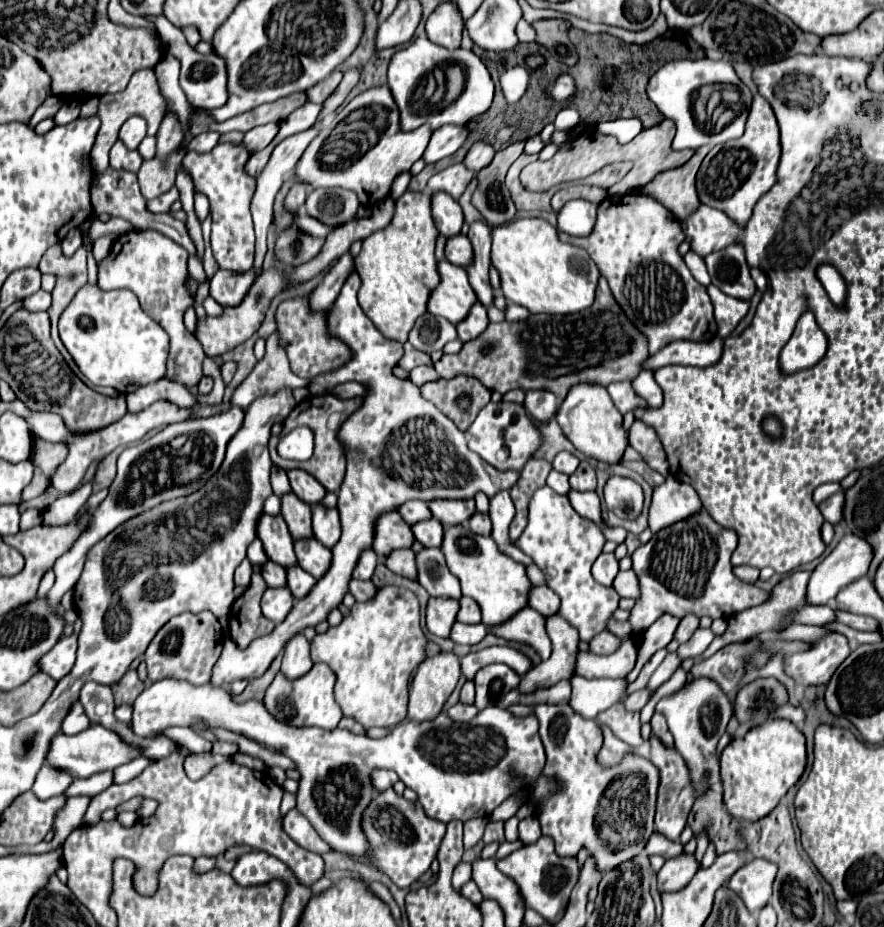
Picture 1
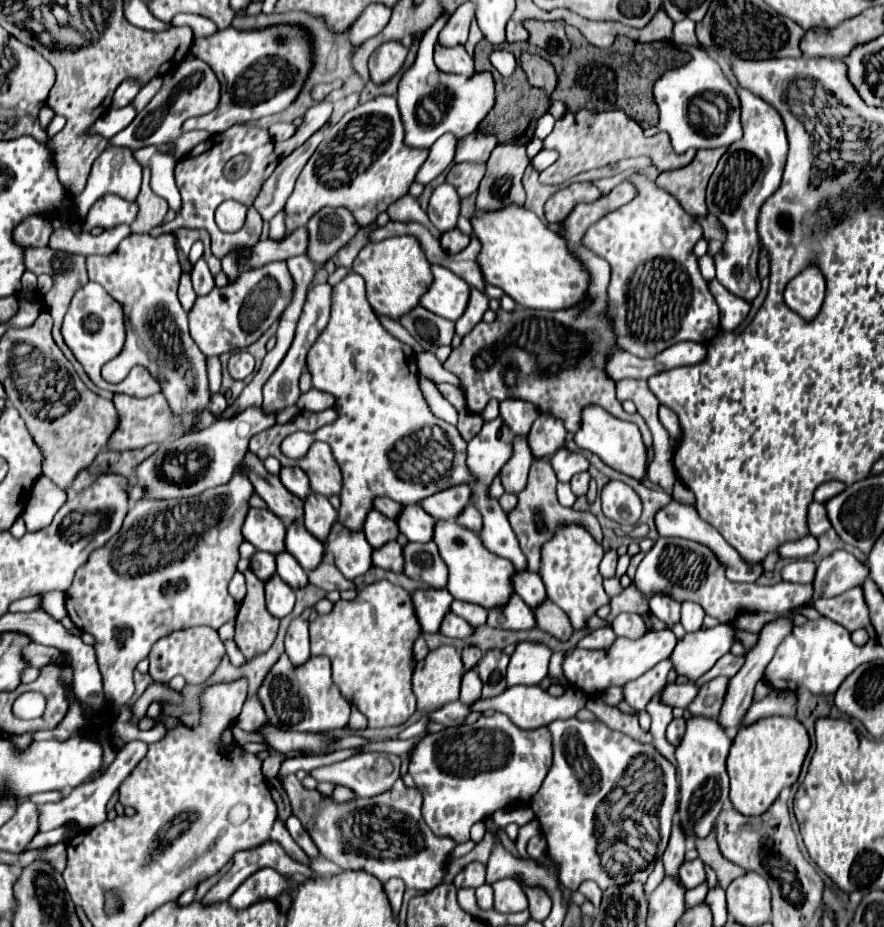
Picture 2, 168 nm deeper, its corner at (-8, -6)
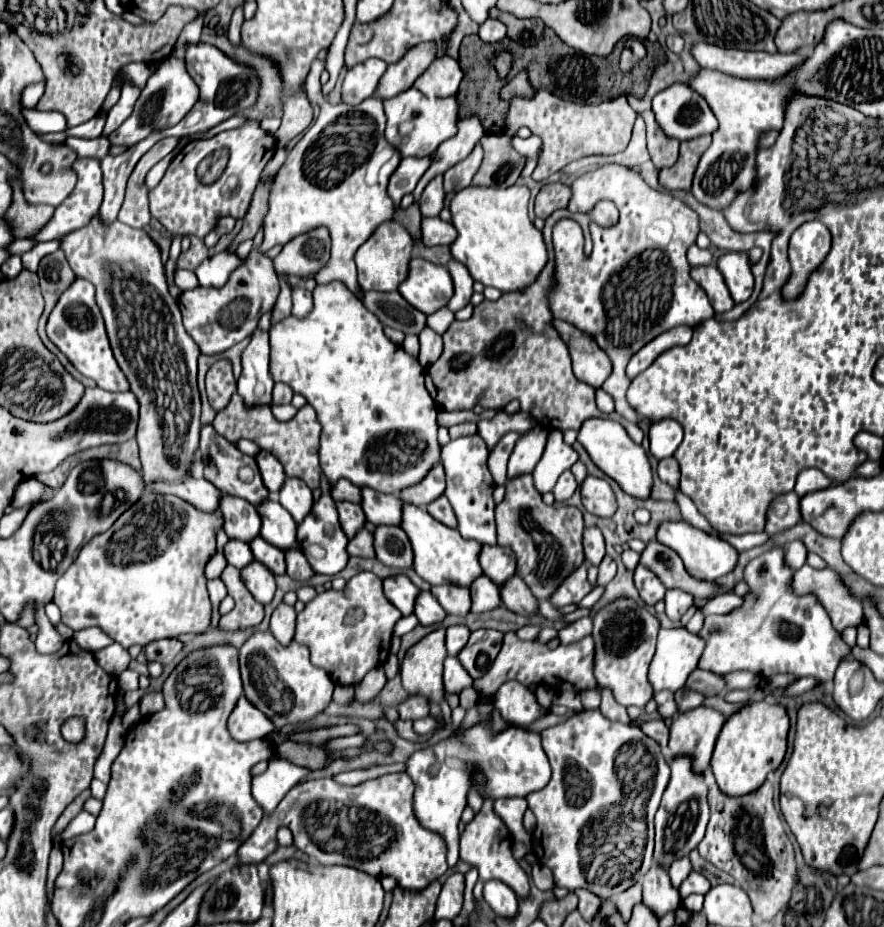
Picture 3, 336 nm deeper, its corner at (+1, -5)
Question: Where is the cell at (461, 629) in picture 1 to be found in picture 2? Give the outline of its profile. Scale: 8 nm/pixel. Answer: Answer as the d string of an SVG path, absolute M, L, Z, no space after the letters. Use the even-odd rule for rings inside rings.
M448 612L446 618L444 618L444 622L442 622L440 634L450 636L450 638L468 638L470 634L474 634L474 628L466 620L462 620L460 616Z

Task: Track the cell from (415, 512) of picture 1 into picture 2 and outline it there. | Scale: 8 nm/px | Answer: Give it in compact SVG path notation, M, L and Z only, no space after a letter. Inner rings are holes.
M376 498L374 500L374 508L378 512L382 512L384 516L392 518L392 520L398 520L398 516L400 516L400 512L402 512L404 506L398 504L398 502L394 502L394 500L390 500L390 498Z

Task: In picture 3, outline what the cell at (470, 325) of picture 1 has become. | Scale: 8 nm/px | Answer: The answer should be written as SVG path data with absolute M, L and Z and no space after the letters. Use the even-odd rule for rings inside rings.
M451 259L451 263L447 263L447 269L449 269L453 285L455 285L455 293L453 293L451 301L447 303L447 307L451 311L459 311L469 303L469 299L473 295L473 279L471 279L471 273L467 271L467 267L463 267L455 259Z

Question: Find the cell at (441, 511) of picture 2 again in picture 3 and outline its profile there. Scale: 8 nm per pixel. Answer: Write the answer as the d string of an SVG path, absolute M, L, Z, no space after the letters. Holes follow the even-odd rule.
M435 465L427 477L421 479L421 483L415 483L415 487L407 487L399 493L399 499L417 507L425 507L439 495L443 495L445 489L445 477L443 477L443 467Z

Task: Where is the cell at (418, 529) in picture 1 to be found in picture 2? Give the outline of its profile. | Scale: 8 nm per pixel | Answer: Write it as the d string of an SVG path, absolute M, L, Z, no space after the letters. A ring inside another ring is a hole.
M420 504L416 506L406 506L398 518L400 532L410 540L410 542L432 542L432 516L428 516Z

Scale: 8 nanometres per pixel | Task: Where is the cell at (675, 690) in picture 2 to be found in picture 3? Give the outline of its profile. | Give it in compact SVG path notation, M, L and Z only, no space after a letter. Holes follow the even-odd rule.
M695 669L689 679L687 679L687 687L693 691L703 693L705 697L709 695L723 695L727 691L727 683L721 675L715 675L711 671L703 671L703 669Z

